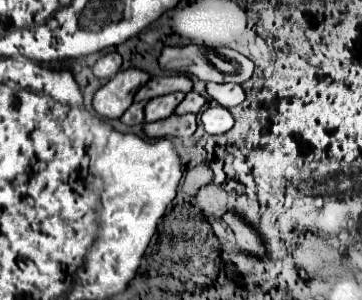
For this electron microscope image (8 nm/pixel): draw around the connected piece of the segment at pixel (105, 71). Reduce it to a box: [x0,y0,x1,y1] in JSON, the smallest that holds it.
[93,52,121,78]

